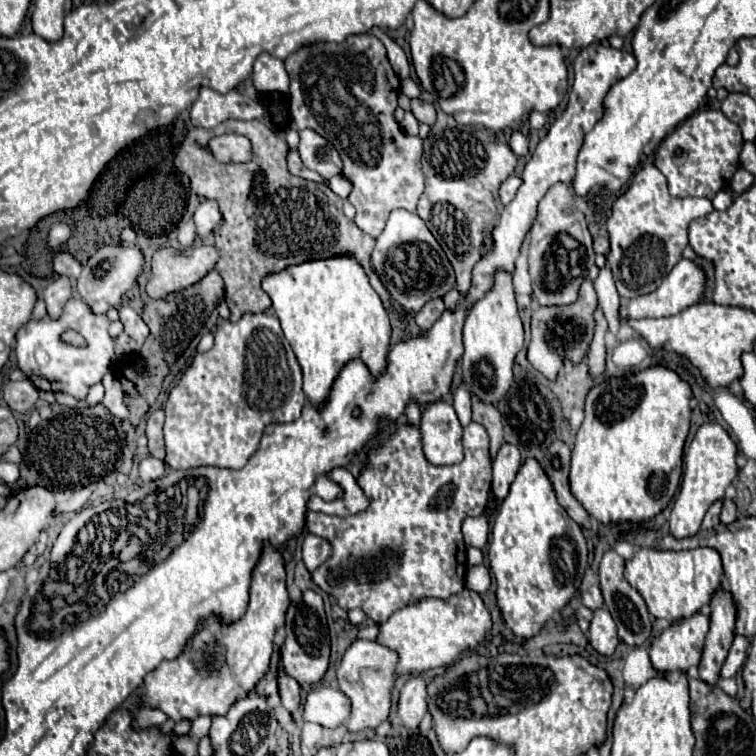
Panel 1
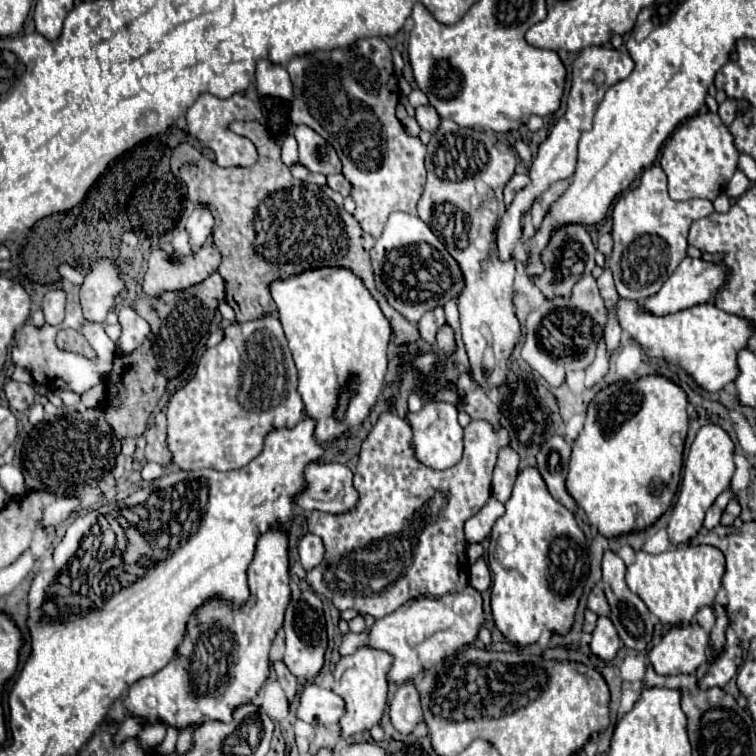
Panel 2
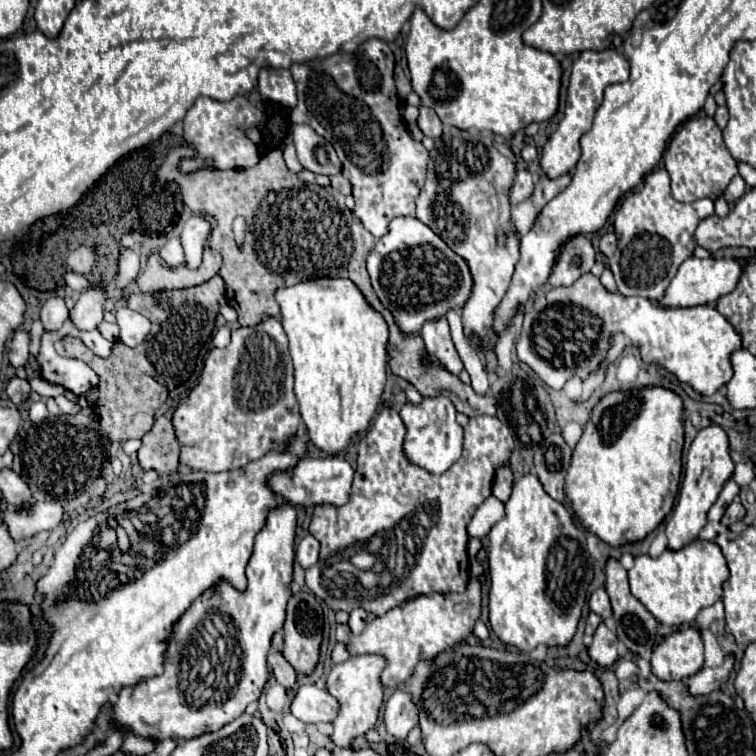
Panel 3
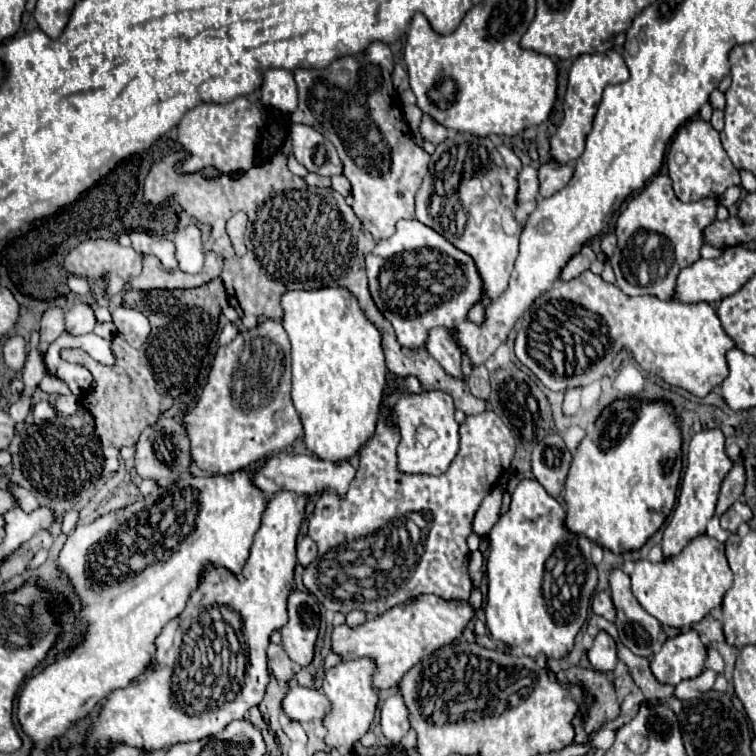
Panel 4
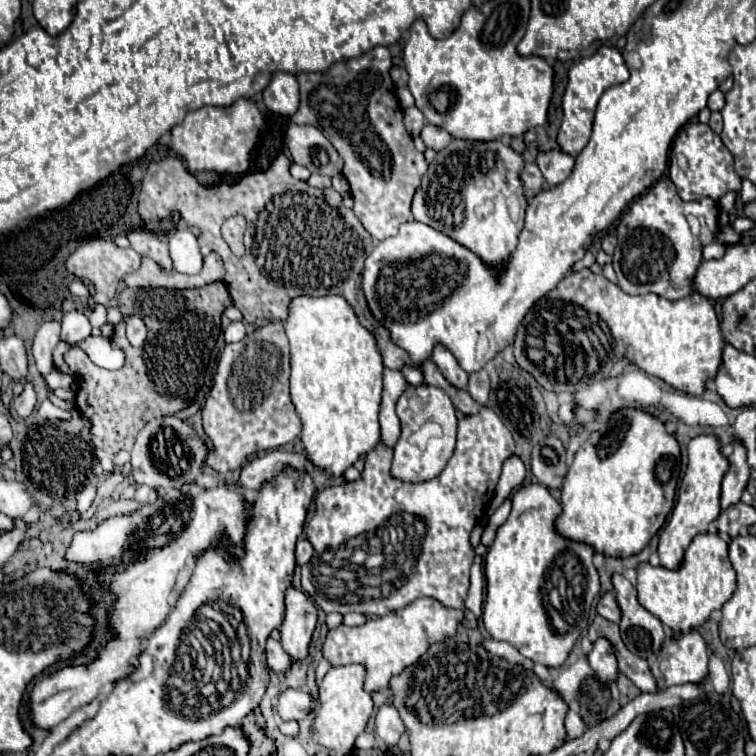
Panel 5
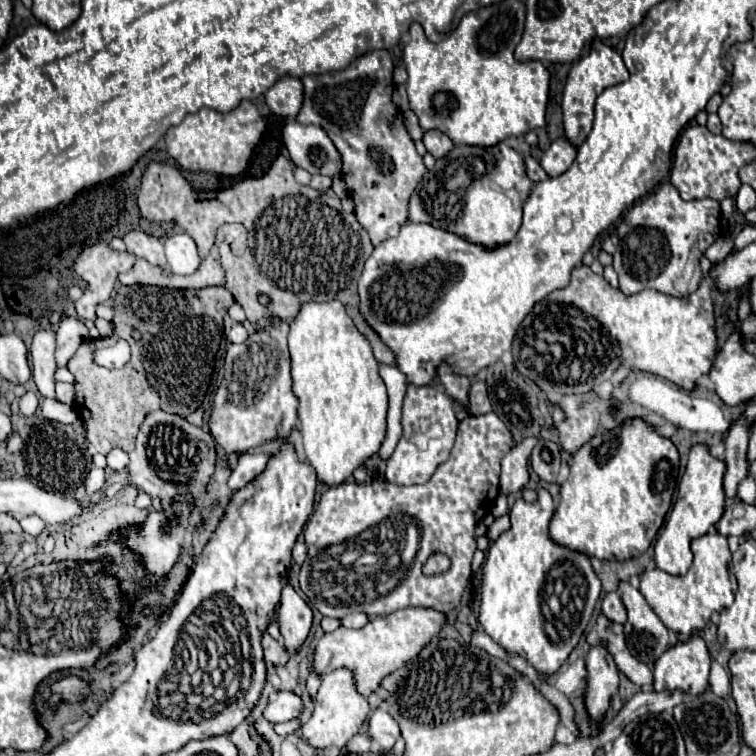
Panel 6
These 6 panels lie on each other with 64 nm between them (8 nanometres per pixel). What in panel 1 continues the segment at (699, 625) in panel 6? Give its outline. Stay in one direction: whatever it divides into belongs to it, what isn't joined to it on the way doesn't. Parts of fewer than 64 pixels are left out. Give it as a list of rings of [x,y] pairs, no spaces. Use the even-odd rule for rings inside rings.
[[[638,548],[632,560],[626,562],[624,578],[640,592],[648,612],[654,618],[664,618],[668,622],[692,616],[704,604],[710,602],[712,592],[720,586],[722,562],[714,548],[694,548],[694,550],[652,550]]]

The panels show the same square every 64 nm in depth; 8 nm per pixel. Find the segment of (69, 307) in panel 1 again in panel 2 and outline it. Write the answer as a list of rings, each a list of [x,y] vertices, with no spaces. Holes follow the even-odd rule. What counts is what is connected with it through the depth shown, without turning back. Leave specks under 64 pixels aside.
[[[68,302],[66,304],[66,318],[60,326],[50,326],[50,324],[44,324],[44,326],[34,326],[30,322],[26,322],[22,328],[16,330],[16,336],[14,336],[14,348],[12,348],[12,362],[16,366],[22,366],[26,368],[34,382],[40,386],[40,372],[46,376],[46,380],[50,382],[52,388],[62,388],[62,390],[70,390],[70,392],[76,392],[76,394],[84,394],[86,390],[90,390],[92,386],[96,386],[98,382],[104,382],[106,376],[110,374],[112,370],[112,364],[114,364],[114,342],[106,336],[104,332],[104,324],[100,322],[88,322],[84,316],[82,316],[82,308],[78,302]],[[64,328],[74,328],[78,330],[88,342],[90,346],[94,348],[96,352],[96,358],[84,358],[76,352],[68,352],[68,350],[60,350],[54,342],[58,330],[64,330]]]

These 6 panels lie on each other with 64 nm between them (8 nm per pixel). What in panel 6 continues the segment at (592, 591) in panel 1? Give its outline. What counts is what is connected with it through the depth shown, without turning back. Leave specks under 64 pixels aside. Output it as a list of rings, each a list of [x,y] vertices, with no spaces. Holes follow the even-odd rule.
[[[608,592],[602,600],[602,614],[612,620],[612,622],[618,622],[618,624],[624,624],[626,622],[626,608],[618,596],[618,592]]]

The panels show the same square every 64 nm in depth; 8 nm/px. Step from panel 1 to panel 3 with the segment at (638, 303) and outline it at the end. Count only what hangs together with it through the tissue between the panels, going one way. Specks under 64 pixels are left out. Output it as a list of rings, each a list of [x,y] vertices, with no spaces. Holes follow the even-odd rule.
[[[688,258],[680,264],[676,276],[668,284],[662,300],[658,300],[660,306],[664,308],[686,308],[686,306],[700,306],[700,304],[714,304],[720,296],[728,294],[734,290],[740,274],[742,274],[742,264],[744,260],[700,260],[700,258]]]

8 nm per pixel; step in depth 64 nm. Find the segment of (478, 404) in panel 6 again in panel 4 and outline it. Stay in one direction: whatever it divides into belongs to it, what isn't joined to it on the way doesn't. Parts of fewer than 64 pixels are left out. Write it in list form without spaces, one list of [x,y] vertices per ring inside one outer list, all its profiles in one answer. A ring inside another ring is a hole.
[[[484,364],[472,366],[468,386],[476,398],[488,398],[490,396],[490,380],[488,380],[488,370]]]

